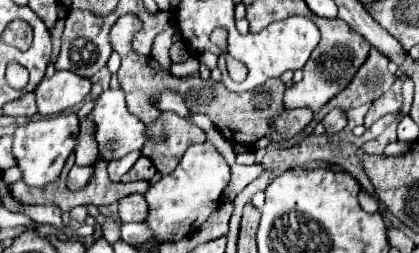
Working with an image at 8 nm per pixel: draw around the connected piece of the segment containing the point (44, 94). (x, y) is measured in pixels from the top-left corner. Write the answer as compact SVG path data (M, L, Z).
M55 71L53 77L45 77L35 89L37 107L41 115L57 115L69 107L79 105L91 91L91 81L71 71Z

